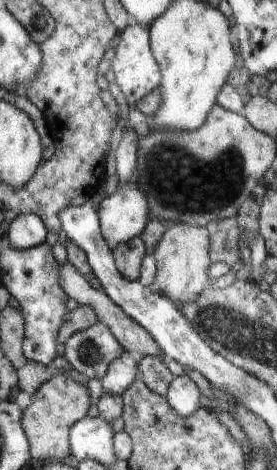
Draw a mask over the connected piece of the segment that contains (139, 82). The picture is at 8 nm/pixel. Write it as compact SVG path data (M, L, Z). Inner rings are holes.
M130 21L123 33L120 33L114 50L113 61L108 67L109 75L119 85L127 103L135 105L162 83L162 71L154 58L149 28Z

